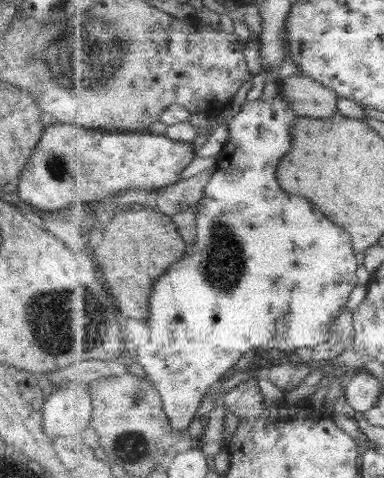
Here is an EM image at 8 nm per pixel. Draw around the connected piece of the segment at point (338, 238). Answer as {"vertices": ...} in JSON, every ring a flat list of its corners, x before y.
{"vertices":[[280,88,277,89,275,97,268,101,247,100,241,104,238,113,228,123,229,142,219,153,218,167,206,185,203,199,197,205,197,241,193,248,187,248,185,259,172,265,171,269,164,273,154,285,150,299,150,318,147,321,147,326,151,329,151,343,149,343,149,349,139,349,137,353,139,353,139,361,143,363,145,371,153,379,155,387,161,391,163,403,167,403,165,409,167,409,167,415,173,419,171,425,174,429,189,428,197,409,201,407,199,403,205,399,207,389,211,389,211,385,215,381,219,381,233,365,237,365,239,359,248,355,249,351,253,351,253,349,278,349,282,352,293,353,295,349,301,349,301,347,321,347,329,339,334,321,342,315,343,308,348,305,350,295,359,285,359,266,357,266,359,263,355,259,356,251,354,250,354,242,351,241,353,239,351,235,345,229,341,229,341,226,333,225,321,213,321,209,315,207,311,201,307,201,305,197,289,195,287,191,283,191,279,187,279,181,277,181,278,165,292,148,293,135,295,135,294,125,298,117,298,113,295,113,295,110,290,106,290,101,282,95]]}

